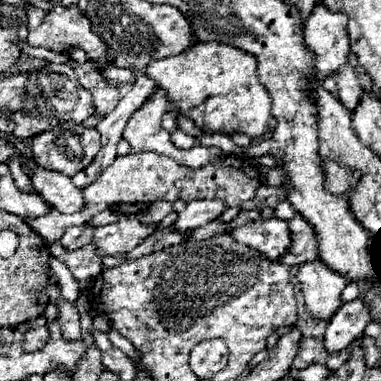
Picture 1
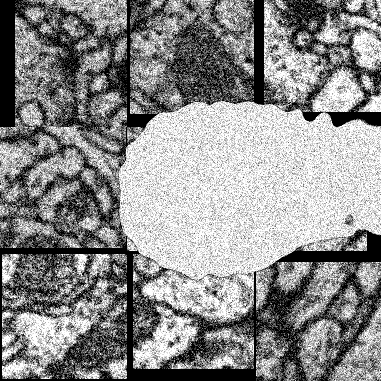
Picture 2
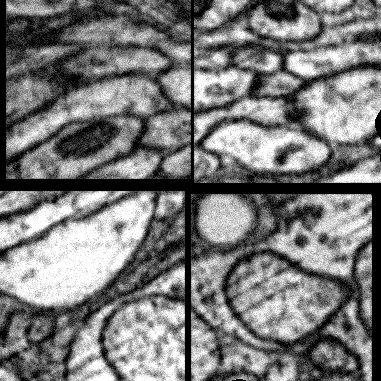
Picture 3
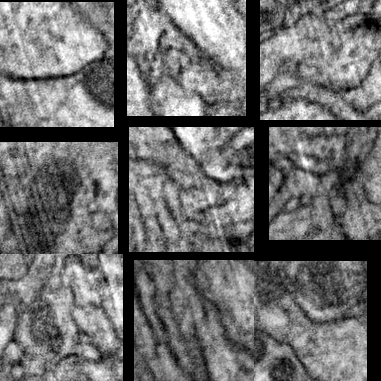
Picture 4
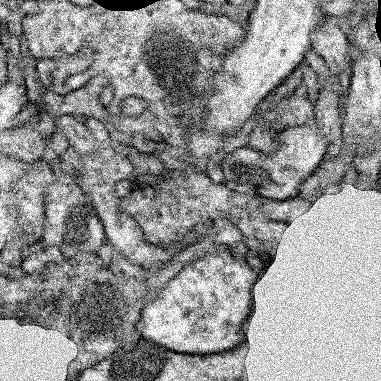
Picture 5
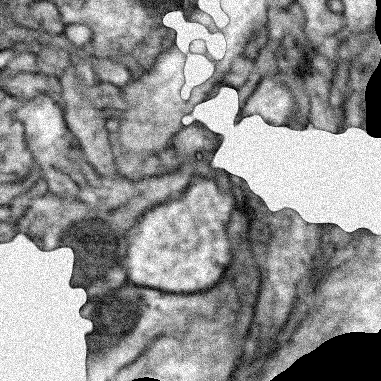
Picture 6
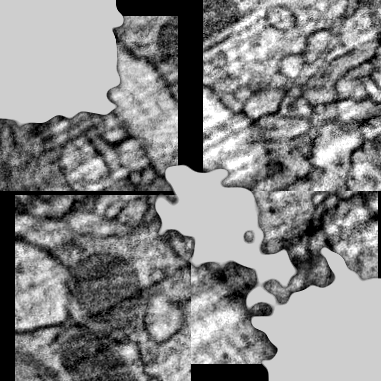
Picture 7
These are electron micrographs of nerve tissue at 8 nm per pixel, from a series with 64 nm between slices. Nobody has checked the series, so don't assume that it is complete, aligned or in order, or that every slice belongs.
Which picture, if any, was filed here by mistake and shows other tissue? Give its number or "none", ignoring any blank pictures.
3

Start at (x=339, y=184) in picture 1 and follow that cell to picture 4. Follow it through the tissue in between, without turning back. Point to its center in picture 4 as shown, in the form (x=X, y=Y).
(x=199, y=199)

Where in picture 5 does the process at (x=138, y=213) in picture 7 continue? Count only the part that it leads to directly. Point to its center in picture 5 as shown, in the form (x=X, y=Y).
(x=84, y=264)

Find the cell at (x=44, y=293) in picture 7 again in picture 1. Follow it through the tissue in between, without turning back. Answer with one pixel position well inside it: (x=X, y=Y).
(x=216, y=83)

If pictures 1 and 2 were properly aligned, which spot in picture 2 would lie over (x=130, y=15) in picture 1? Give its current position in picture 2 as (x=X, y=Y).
(x=118, y=354)

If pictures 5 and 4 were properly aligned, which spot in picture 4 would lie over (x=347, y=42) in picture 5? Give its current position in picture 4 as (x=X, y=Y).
(x=136, y=19)

